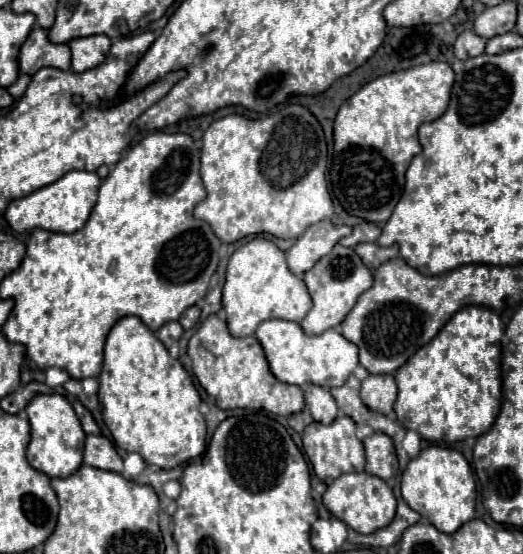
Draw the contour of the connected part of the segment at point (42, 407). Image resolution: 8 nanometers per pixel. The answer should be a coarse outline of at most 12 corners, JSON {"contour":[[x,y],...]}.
{"contour":[[60,394],[28,406],[28,462],[48,478],[82,466],[84,430]]}

